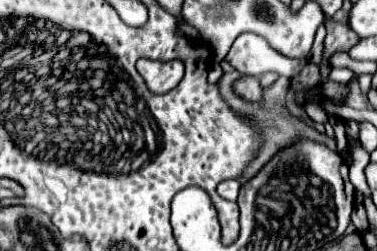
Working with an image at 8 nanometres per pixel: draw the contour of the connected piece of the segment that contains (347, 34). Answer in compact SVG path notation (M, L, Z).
M325 21L325 27L327 27L327 37L325 37L325 51L323 51L323 63L321 63L321 75L323 79L327 77L329 73L329 55L335 53L335 51L349 51L353 47L353 43L357 43L357 35L351 31L351 27L347 25L341 25L341 23L335 23L335 21Z

